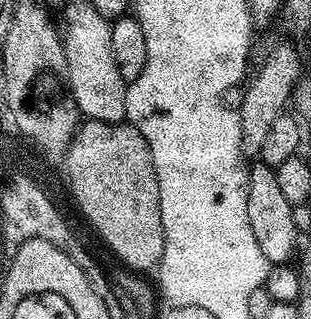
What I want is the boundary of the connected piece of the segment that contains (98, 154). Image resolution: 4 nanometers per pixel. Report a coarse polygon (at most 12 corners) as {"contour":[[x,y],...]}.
{"contour":[[85,120],[67,156],[92,231],[156,269],[155,166],[128,122]]}

